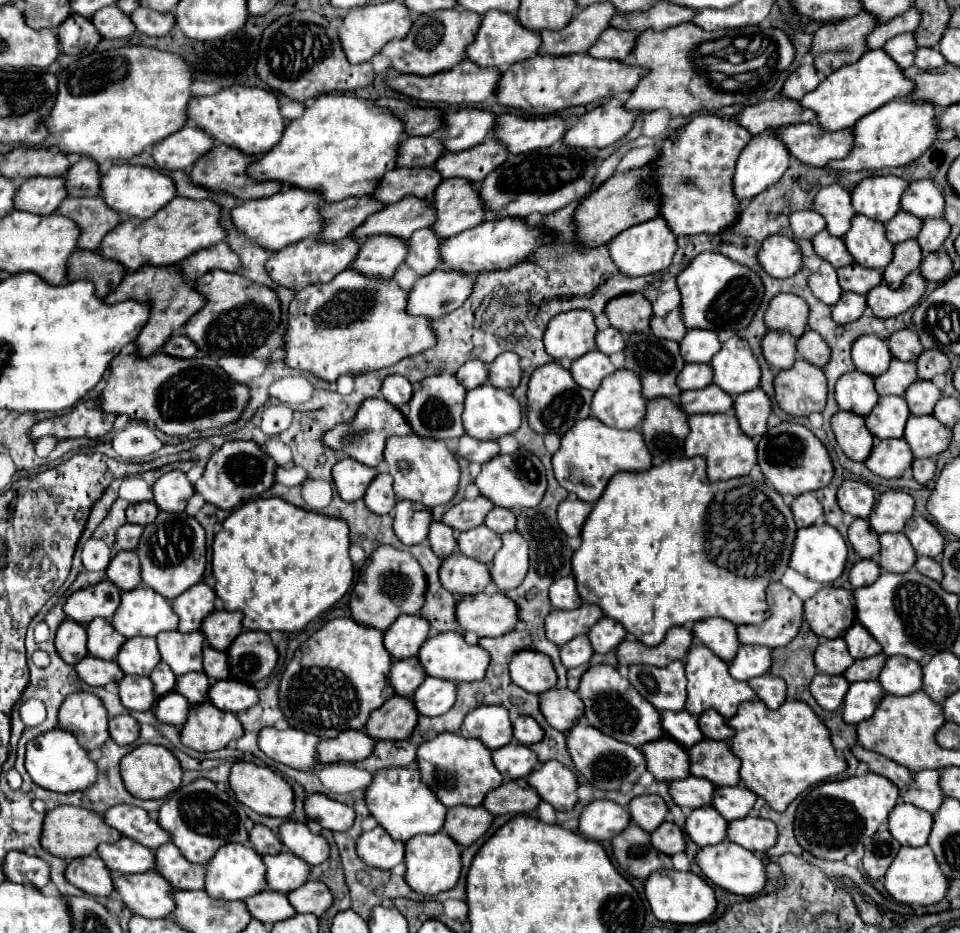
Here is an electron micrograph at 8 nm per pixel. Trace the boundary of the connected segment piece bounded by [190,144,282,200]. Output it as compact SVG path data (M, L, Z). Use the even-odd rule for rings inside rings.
M224 144L220 146L214 146L208 154L204 154L196 164L194 164L194 170L190 172L192 176L192 182L198 184L198 186L204 186L204 188L210 188L210 190L224 190L240 200L252 200L252 198L266 198L266 196L272 196L276 194L282 184L272 184L272 180L268 182L256 182L256 180L248 180L248 174L246 174L246 168L248 164L252 164L254 156L248 156L244 152L240 152L238 148L228 148Z

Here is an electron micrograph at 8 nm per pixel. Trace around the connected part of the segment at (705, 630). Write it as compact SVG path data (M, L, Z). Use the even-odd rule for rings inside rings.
M724 618L700 620L694 624L692 634L724 662L730 662L736 656L740 646L736 636L736 626Z

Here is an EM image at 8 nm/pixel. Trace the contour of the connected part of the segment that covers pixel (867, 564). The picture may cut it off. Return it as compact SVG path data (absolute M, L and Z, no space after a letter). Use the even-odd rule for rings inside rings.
M860 560L856 562L852 568L850 568L850 584L854 588L860 588L860 586L870 586L876 582L876 578L882 574L880 566L874 562L874 560Z

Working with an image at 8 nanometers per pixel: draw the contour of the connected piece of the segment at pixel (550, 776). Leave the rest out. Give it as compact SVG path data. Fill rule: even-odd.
M556 760L544 762L528 778L528 784L538 792L538 796L552 804L556 810L572 810L576 804L576 776L566 766Z

